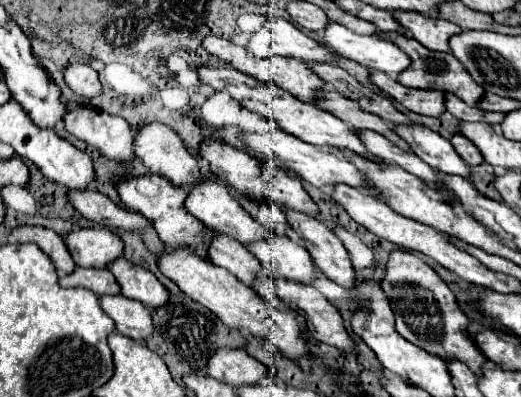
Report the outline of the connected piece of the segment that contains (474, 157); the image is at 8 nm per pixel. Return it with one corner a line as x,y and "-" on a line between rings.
454,135
452,139
450,139
450,143
454,145
454,149
458,151
458,155
468,163
468,165
480,165
480,163
484,163
484,157
480,155
480,151
478,151
478,147
474,145
474,143
470,143
464,135

